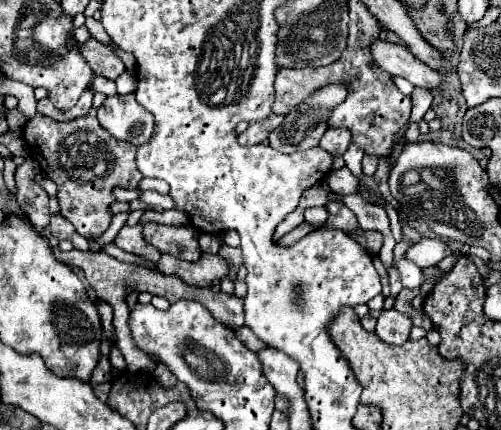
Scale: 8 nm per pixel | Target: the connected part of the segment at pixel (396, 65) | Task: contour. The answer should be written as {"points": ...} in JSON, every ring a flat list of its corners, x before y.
{"points":[[378,37,372,41,370,51,376,65,390,75,404,77,412,85,424,89,434,89,440,85,440,73,426,63,420,63,420,59,416,59,404,45,390,43,388,39]]}

